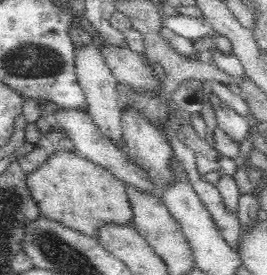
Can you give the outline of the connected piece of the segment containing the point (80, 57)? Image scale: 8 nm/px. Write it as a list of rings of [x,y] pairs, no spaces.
[[[87,45],[75,49],[75,68],[78,83],[83,89],[88,104],[88,114],[92,120],[100,127],[100,130],[115,144],[119,143],[124,137],[122,130],[122,121],[120,118],[120,103],[118,99],[118,82],[113,76],[113,71],[107,66],[102,52],[93,45]]]

